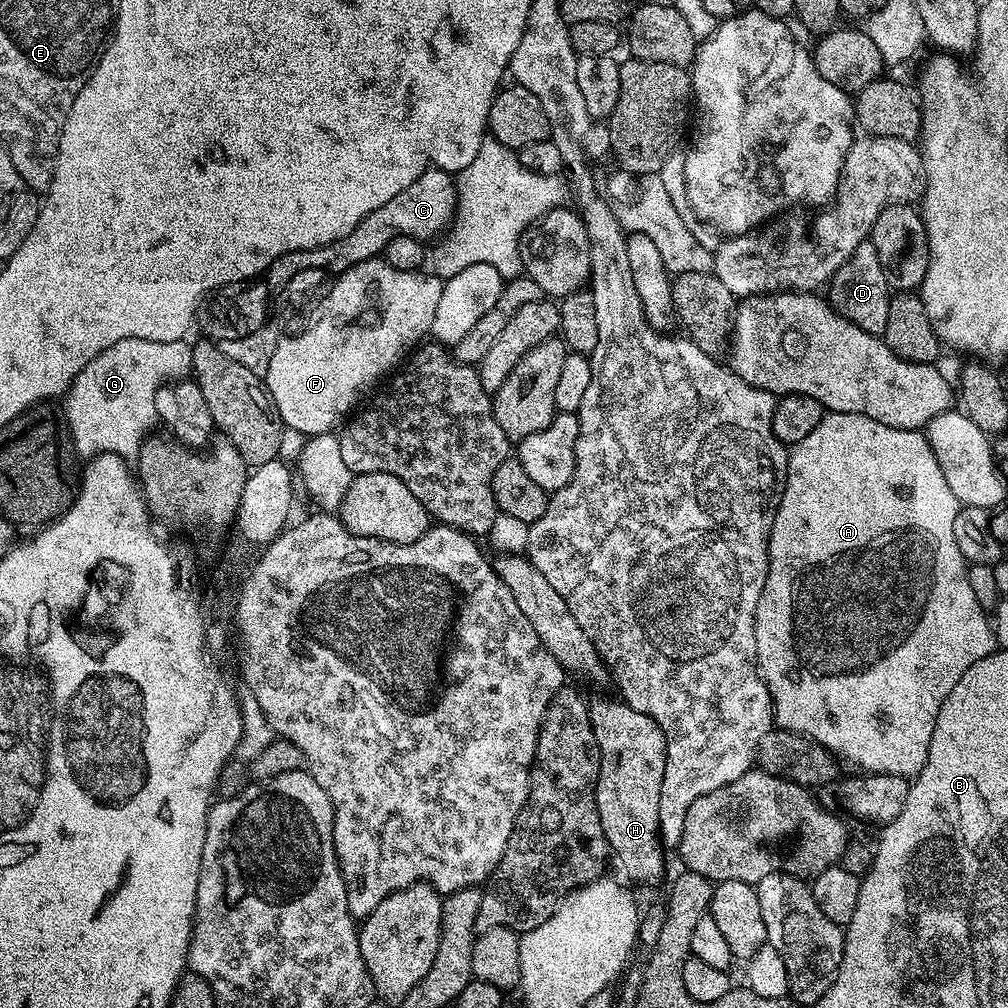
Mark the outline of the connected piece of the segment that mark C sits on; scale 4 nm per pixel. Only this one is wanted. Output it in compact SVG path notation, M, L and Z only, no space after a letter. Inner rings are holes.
M429 166L413 184L402 190L402 194L394 194L386 206L378 206L378 210L366 214L366 218L350 230L352 260L366 262L377 259L384 247L399 236L413 236L416 240L431 242L440 231L443 233L451 225L455 214L456 186L453 177L440 168Z

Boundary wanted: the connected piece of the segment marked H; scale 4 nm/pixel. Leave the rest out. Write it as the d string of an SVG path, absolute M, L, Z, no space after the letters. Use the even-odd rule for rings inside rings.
M596 700L588 704L596 747L600 753L596 809L611 855L620 859L625 874L640 884L656 884L664 876L665 849L660 839L658 802L662 794L668 747L654 718L616 700ZM626 780L631 780L631 790L627 794Z

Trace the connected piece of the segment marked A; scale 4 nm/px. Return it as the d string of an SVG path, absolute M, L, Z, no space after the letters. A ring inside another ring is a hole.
M828 412L824 417L824 421L816 427L806 438L802 438L802 442L795 445L787 453L786 456L786 479L784 481L784 497L781 500L780 509L776 512L776 517L772 523L772 533L768 536L768 579L766 581L767 593L764 602L758 609L758 624L756 631L756 651L754 659L758 665L758 671L765 684L768 685L768 693L772 696L774 705L774 720L777 725L785 732L794 732L797 736L807 737L811 741L820 744L821 747L828 749L833 757L841 760L849 760L853 764L853 769L863 770L868 774L883 774L885 776L902 776L905 778L915 777L917 772L921 772L928 761L928 751L930 750L930 740L936 729L936 719L940 713L940 707L944 705L944 700L950 694L950 690L954 690L954 686L962 678L962 674L966 674L966 670L970 670L970 666L974 666L974 662L978 662L982 658L986 658L991 652L996 651L998 645L996 642L996 633L992 626L989 613L978 602L978 598L974 598L974 590L970 590L970 578L968 577L968 564L964 559L962 550L958 550L958 542L954 538L954 520L961 510L961 503L956 499L954 490L950 490L950 486L946 482L946 474L942 474L942 466L938 462L938 458L934 454L932 447L928 445L927 435L921 434L916 430L906 428L891 428L882 422L874 422L870 418L863 416L861 420L856 420L856 414L846 414L845 412ZM836 428L840 428L840 432L844 432L844 436L880 436L880 440L852 440L852 444L864 444L864 448L868 448L868 452L848 452L848 456L868 456L868 464L860 464L860 460L856 460L856 464L840 464L840 472L848 472L848 468L852 468L852 476L836 476L836 472L832 472L832 464L828 464L828 484L832 484L832 488L812 488L812 484L820 484L820 480L824 480L824 472L816 472L816 444L820 444L820 456L824 456L824 444L832 444L832 440L828 440L828 432L836 432ZM836 480L840 480L840 484L844 484L844 488L836 488ZM796 484L804 484L804 488L800 488L800 492L804 492L804 496L812 496L812 500L804 500L804 504L808 504L808 512L812 512L812 504L816 504L816 516L808 516L808 524L800 524L800 516L796 516L796 496L800 496L800 492L796 492Z

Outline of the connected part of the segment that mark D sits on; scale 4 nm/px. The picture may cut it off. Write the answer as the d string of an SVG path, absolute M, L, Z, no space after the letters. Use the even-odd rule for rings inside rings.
M866 239L850 254L850 258L836 272L830 281L832 293L826 299L840 315L845 316L854 326L866 330L872 336L883 337L886 322L890 318L890 302L893 293L888 286L888 272L878 258L871 239Z

